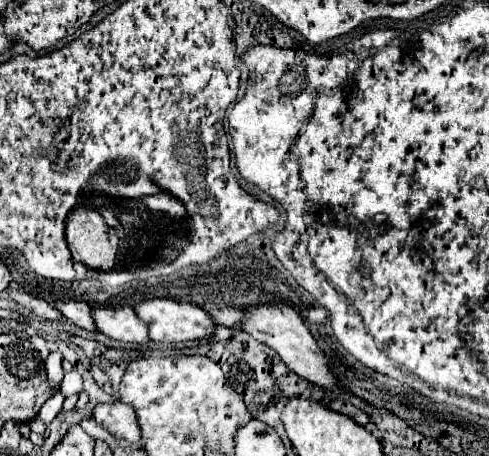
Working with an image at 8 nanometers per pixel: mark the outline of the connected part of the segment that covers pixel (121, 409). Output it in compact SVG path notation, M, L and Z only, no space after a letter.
M115 400L111 404L97 404L93 408L93 418L99 426L109 428L115 436L123 436L125 440L139 440L139 426L135 422L135 412L131 406Z

